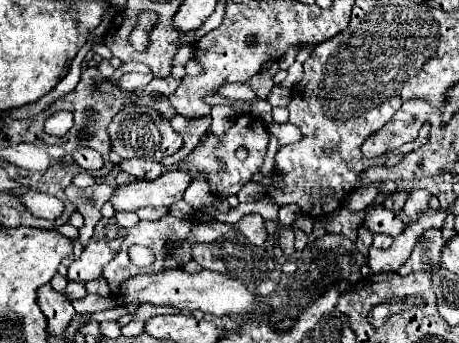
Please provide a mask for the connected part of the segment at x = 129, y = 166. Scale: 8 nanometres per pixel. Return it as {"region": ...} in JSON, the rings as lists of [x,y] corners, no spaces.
{"region":[[[123,159],[123,161],[119,163],[119,167],[121,167],[125,173],[131,173],[131,175],[141,177],[141,179],[155,179],[155,177],[159,177],[159,175],[165,173],[165,171],[177,169],[177,165],[163,167],[161,163],[143,161],[143,159]]]}

